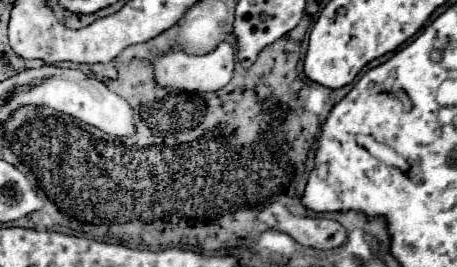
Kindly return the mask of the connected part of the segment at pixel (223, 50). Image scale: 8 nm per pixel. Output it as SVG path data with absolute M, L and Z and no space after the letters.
M220 44L214 52L204 56L188 56L184 52L170 52L160 56L154 62L156 68L156 82L160 86L172 86L186 92L214 92L226 86L232 80L234 74L234 46L232 44Z

